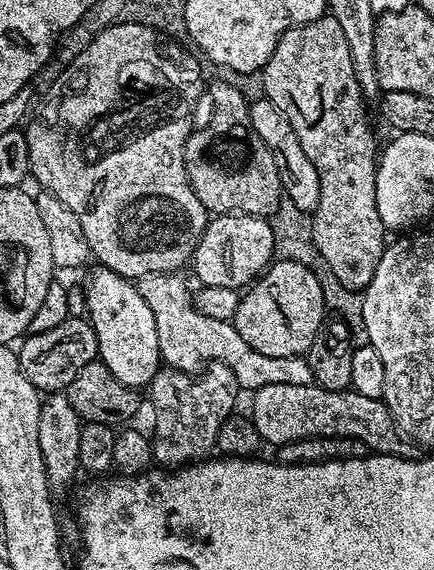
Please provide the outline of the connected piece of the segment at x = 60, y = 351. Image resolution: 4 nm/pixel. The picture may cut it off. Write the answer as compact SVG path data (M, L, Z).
M70 318L59 322L55 330L43 330L43 334L26 335L19 344L19 359L23 374L38 392L60 393L68 387L83 366L98 359L97 335L88 319Z

